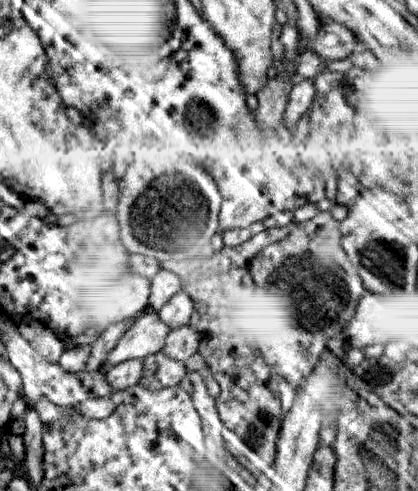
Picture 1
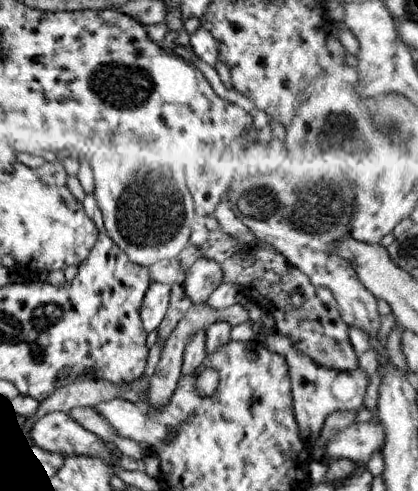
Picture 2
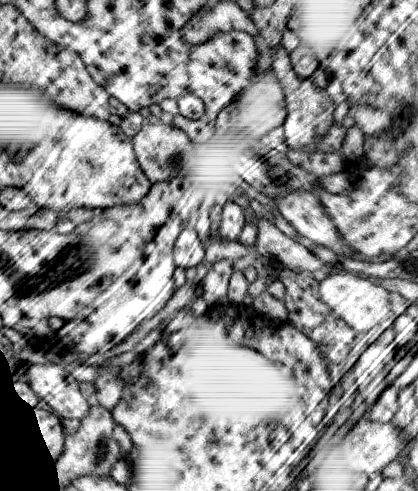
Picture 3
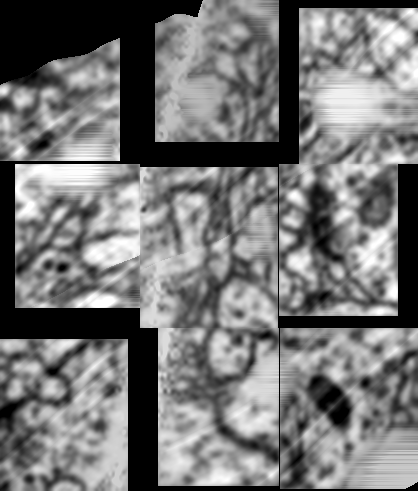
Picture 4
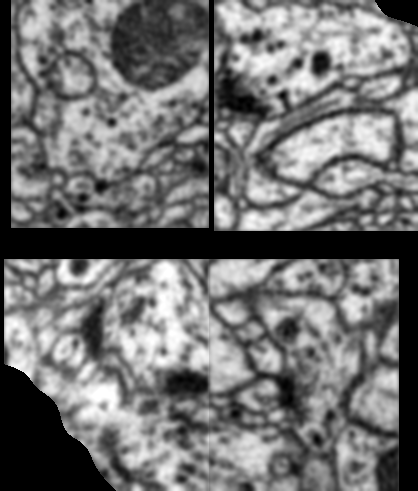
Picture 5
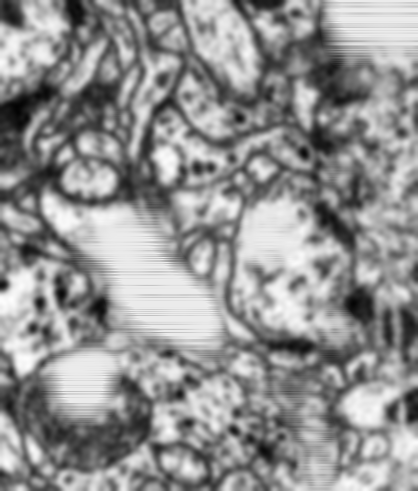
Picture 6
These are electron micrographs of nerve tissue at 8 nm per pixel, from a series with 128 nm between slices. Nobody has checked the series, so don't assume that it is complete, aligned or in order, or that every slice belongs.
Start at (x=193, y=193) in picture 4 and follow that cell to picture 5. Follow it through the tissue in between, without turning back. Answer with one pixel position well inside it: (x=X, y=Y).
(x=240, y=263)

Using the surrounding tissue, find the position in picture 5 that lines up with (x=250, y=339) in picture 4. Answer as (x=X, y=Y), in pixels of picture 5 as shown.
(x=311, y=174)

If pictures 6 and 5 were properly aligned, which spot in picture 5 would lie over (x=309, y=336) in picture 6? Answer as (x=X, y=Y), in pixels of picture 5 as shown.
(x=104, y=302)

